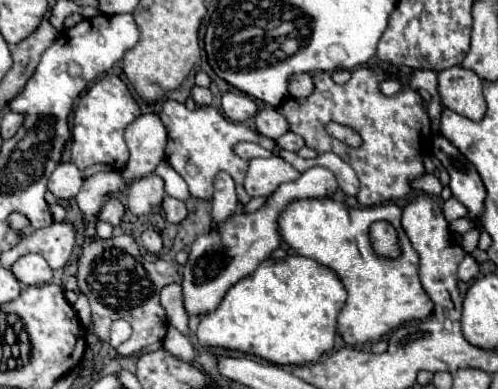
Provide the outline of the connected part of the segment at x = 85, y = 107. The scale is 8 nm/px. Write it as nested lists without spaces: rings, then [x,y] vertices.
[[[118,76],[100,78],[78,102],[72,118],[72,162],[86,170],[92,164],[110,164],[114,170],[120,170],[128,160],[128,148],[124,142],[124,130],[130,122],[140,116],[140,108],[132,98],[128,86]]]

